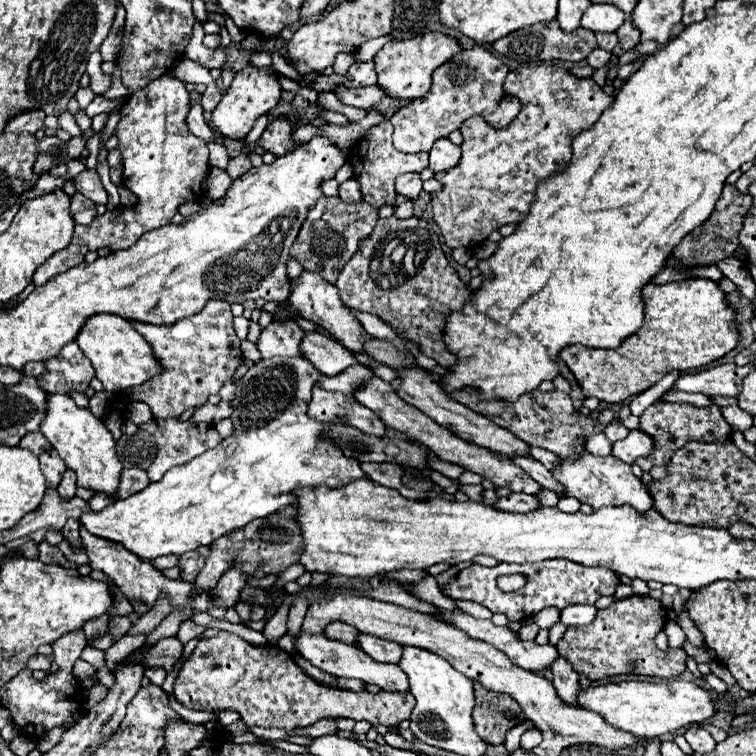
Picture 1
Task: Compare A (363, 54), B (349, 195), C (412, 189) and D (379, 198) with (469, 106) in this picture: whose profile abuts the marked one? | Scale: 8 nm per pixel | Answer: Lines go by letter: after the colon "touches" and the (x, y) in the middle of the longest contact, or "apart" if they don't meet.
A: apart
B: apart
C: apart
D: touches (398, 149)

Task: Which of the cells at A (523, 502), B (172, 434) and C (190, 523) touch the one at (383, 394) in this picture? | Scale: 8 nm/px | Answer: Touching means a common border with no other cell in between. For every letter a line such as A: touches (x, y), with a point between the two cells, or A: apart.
A: touches (524, 492)
B: apart
C: touches (361, 387)

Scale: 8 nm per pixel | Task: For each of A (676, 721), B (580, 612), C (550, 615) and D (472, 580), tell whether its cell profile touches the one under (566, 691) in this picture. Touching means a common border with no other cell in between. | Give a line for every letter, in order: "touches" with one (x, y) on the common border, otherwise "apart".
A: touches (576, 696)
B: apart
C: apart
D: apart

